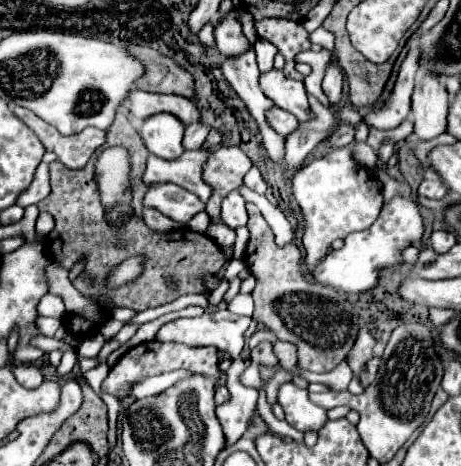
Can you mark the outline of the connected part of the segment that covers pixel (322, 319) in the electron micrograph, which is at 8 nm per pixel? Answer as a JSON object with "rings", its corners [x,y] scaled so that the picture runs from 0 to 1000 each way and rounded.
{"rings":[[[536,433],[540,455],[540,519],[531,536],[536,579],[553,592],[557,609],[544,627],[553,644],[549,687],[592,708],[605,730],[631,734],[649,751],[649,785],[675,798],[718,798],[735,785],[770,738],[779,712],[779,678],[748,635],[731,635],[731,622],[696,614],[657,597],[653,541],[640,524],[605,532],[592,515],[592,494],[575,476],[562,446]]]}

